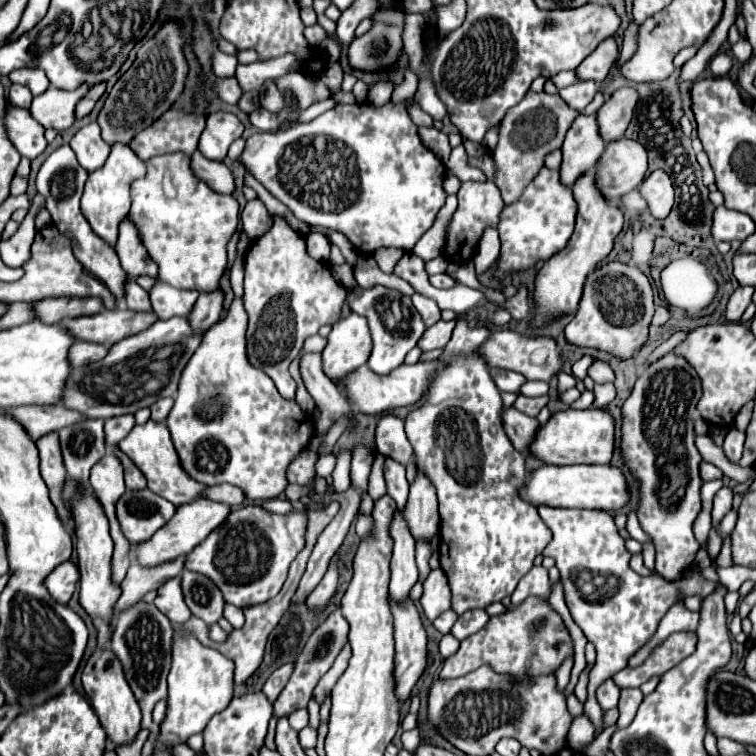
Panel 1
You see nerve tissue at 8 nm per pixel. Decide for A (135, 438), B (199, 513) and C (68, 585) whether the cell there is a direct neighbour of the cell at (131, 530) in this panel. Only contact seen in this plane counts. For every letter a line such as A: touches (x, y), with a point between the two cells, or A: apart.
A: touches (163, 497)
B: touches (156, 530)
C: apart

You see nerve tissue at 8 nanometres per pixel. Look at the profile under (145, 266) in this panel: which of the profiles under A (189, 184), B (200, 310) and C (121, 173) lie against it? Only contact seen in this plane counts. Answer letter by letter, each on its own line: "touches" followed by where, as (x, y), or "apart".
A: touches (143, 245)
B: apart
C: touches (118, 231)

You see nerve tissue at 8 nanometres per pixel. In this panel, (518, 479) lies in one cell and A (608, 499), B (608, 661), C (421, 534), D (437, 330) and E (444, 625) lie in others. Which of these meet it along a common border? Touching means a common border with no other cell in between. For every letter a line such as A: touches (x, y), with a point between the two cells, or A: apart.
A: touches (523, 497)
B: touches (546, 525)
C: touches (435, 494)
D: touches (451, 334)
E: touches (454, 611)

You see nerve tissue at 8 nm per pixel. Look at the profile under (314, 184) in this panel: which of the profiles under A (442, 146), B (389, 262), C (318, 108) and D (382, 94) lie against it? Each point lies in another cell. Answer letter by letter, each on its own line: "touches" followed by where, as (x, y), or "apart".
A: touches (429, 148)
B: touches (389, 247)
C: touches (311, 119)
D: touches (377, 106)

